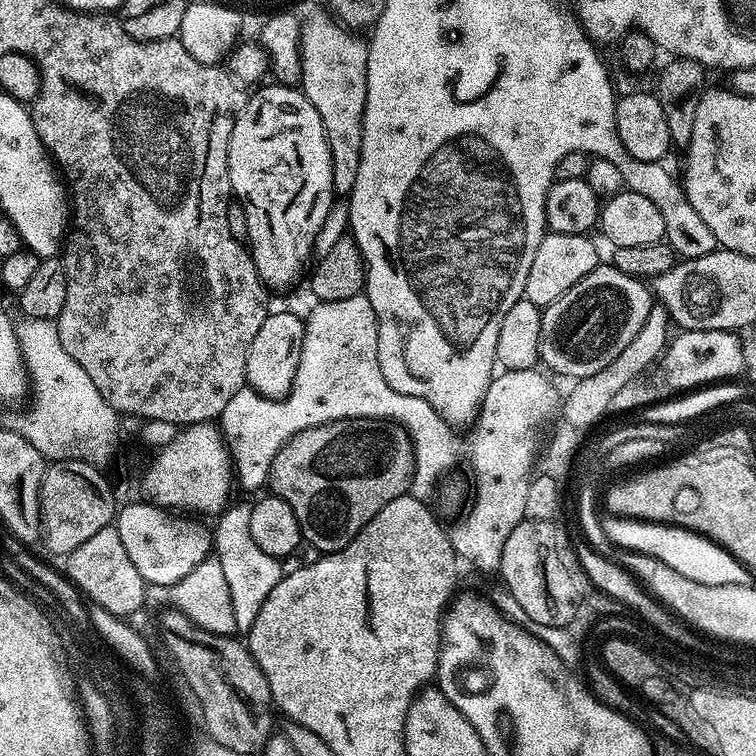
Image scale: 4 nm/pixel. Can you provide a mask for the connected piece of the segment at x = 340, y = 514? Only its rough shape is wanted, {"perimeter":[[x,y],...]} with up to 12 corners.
{"perimeter":[[331,420],[268,471],[317,553],[348,545],[414,481],[408,429]]}

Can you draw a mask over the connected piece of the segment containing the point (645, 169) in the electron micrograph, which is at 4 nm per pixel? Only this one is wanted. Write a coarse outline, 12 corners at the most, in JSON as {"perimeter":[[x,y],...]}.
{"perimeter":[[632,160],[627,191],[658,206],[677,257],[718,248],[663,163]]}

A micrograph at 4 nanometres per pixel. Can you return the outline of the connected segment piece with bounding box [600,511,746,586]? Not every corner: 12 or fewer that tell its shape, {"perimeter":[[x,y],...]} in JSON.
{"perimeter":[[600,516],[617,549],[710,586],[745,583],[728,544],[692,530]]}

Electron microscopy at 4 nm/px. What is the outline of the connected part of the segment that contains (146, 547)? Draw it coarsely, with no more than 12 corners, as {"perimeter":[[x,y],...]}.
{"perimeter":[[156,504],[114,526],[145,585],[164,590],[209,559],[213,533]]}

